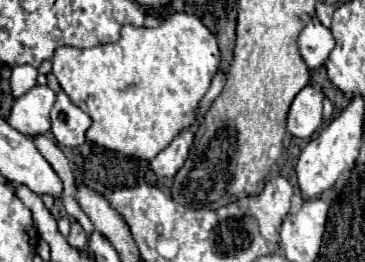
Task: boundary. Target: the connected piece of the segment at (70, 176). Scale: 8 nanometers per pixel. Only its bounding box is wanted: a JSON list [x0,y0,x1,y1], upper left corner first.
[33,135,93,233]

